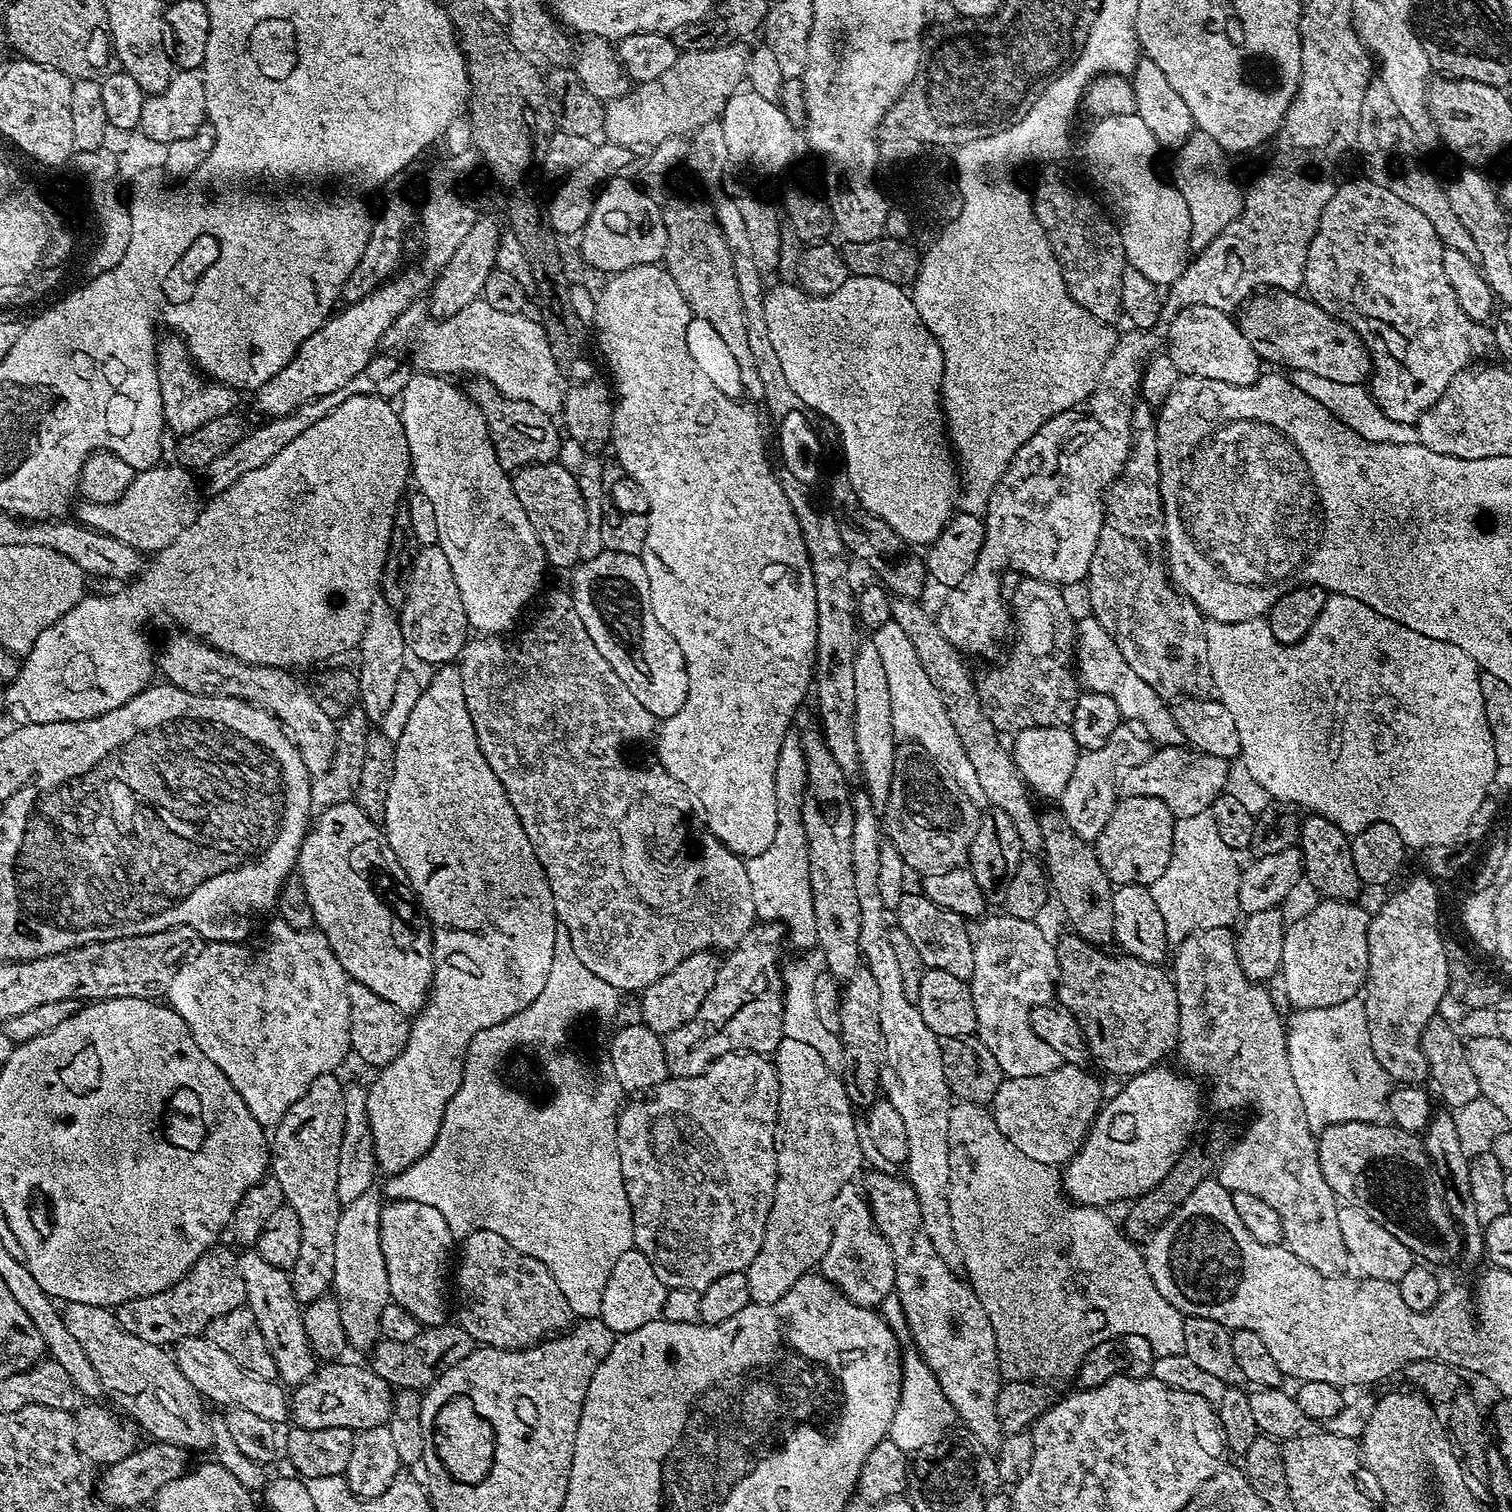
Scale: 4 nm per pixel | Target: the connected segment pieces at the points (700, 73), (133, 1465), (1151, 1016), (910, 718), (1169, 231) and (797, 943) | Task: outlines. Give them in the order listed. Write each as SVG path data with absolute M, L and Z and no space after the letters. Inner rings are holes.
M737 42L710 50L680 52L670 70L653 80L641 80L624 96L607 101L602 127L603 135L608 135L607 143L651 150L662 142L683 137L683 132L699 133L715 125L727 100L745 83L750 52L744 47Z
M148 1442L148 1445L137 1447L122 1462L114 1462L103 1469L98 1476L98 1496L109 1509L134 1508L138 1504L155 1501L156 1496L170 1482L189 1471L189 1449L179 1448L173 1444Z
M1067 934L1055 941L1056 974L1054 996L1061 1008L1074 1016L1081 1028L1091 1063L1096 1063L1112 1076L1131 1078L1146 1070L1157 1067L1163 1056L1175 1051L1178 1022L1177 992L1172 979L1159 971L1157 965L1147 964L1132 956L1115 954L1111 956L1103 947L1086 942L1081 936Z
M889 622L875 629L871 636L871 647L874 649L874 655L880 660L890 692L892 731L897 737L918 745L925 756L935 761L947 773L951 783L971 804L987 805L988 799L986 794L982 794L982 785L974 774L974 766L970 766L970 758L966 758L966 750L962 750L958 734L954 734L954 726L950 726L950 718L944 709L940 691L930 682L926 670L922 670L918 654L914 646L910 646L910 638L906 638L902 626Z
M1129 114L1129 115L1126 115L1126 116L1106 116L1106 117L1097 119L1095 121L1095 123L1093 123L1093 124L1096 124L1096 125L1094 125L1093 128L1089 130L1088 137L1086 137L1085 140L1084 140L1084 168L1085 168L1086 171L1088 171L1088 176L1089 176L1090 179L1092 179L1093 186L1096 187L1097 190L1100 191L1102 195L1104 195L1105 202L1108 203L1110 207L1112 207L1112 212L1113 212L1114 215L1116 215L1116 224L1117 224L1118 227L1120 227L1120 248L1121 249L1119 248L1119 251L1122 253L1122 256L1123 256L1122 251L1124 251L1124 256L1125 256L1126 259L1128 259L1128 261L1126 261L1127 267L1133 268L1133 270L1135 270L1135 272L1145 276L1145 278L1147 278L1147 280L1149 280L1150 283L1152 283L1154 285L1157 285L1157 286L1171 285L1172 281L1179 278L1180 273L1182 271L1182 265L1185 263L1185 260L1184 260L1184 239L1186 239L1187 236L1188 236L1188 223L1190 223L1190 217L1188 215L1189 203L1184 200L1183 191L1181 191L1181 189L1179 187L1171 188L1170 185L1163 184L1163 182L1160 181L1160 176L1159 176L1158 173L1156 173L1155 166L1152 165L1152 159L1155 158L1156 151L1158 151L1157 142L1156 142L1155 138L1152 137L1152 135L1150 134L1150 130L1146 130L1146 126L1142 126L1142 122L1139 120L1138 117L1136 117L1134 114Z
M788 750L776 761L776 829L770 846L747 861L750 894L757 919L784 927L787 941L796 948L813 949L816 945L814 908L810 894L808 859L804 853L804 833L800 831L798 801L802 795L804 765L792 760Z

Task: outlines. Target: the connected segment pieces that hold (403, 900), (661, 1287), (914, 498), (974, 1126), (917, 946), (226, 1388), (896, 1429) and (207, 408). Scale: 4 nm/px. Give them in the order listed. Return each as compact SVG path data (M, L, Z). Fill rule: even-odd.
M353 802L331 804L317 816L320 817L311 821L300 841L298 857L298 875L312 907L315 927L328 939L328 948L349 981L369 987L403 1014L419 1012L430 994L432 933L429 921L414 903L413 897L388 869L389 857L377 821L369 818Z
M636 1247L626 1250L618 1262L614 1262L614 1270L610 1270L610 1278L606 1278L606 1290L602 1290L602 1310L599 1319L613 1334L623 1334L630 1330L638 1330L638 1326L646 1326L646 1322L661 1319L664 1303L670 1296L670 1289L654 1274L654 1266L650 1266L650 1258L642 1254Z
M849 275L848 280L842 282L842 286L838 286L829 296L808 296L800 291L799 287L789 284L780 284L777 288L769 287L764 293L764 330L770 346L774 348L774 354L778 356L778 366L782 366L784 388L792 391L805 404L805 409L813 408L818 415L825 416L836 427L836 432L840 435L840 448L844 451L842 472L848 477L860 507L886 522L886 526L891 532L896 532L905 545L931 544L954 512L954 460L946 447L946 436L942 431L940 383L944 363L938 342L924 329L924 323L920 321L916 308L912 305L911 295L899 284L882 282L882 278Z
M956 1102L948 1109L948 1205L950 1206L950 1222L954 1226L954 1238L960 1247L962 1265L968 1271L967 1283L980 1300L988 1321L996 1336L996 1355L1000 1362L1000 1372L1008 1380L1028 1380L1031 1382L1048 1382L1067 1364L1075 1365L1091 1350L1094 1344L1108 1340L1112 1336L1138 1334L1146 1338L1156 1357L1178 1355L1184 1351L1184 1316L1154 1286L1150 1274L1144 1265L1143 1251L1124 1235L1123 1231L1107 1216L1107 1211L1096 1206L1066 1202L1062 1195L1062 1184L1058 1179L1055 1167L1034 1162L1034 1158L1026 1158L1015 1146L1004 1139L998 1126L992 1121L989 1109L979 1104Z
M909 891L898 902L894 909L895 927L910 938L914 950L918 950L918 958L922 958L925 968L946 970L946 974L954 974L954 978L965 982L972 978L972 941L970 932L964 929L965 921L953 912L931 904L919 891Z
M203 1335L179 1340L174 1346L174 1359L186 1382L190 1382L190 1386L194 1386L194 1390L200 1393L205 1401L213 1400L214 1403L221 1404L221 1409L224 1410L231 1407L251 1410L258 1414L258 1418L266 1418L266 1422L277 1426L283 1425L283 1420L289 1419L290 1396L276 1380L263 1380L242 1370L242 1366L238 1366L234 1358L229 1358L223 1350L218 1350L218 1346L205 1340Z
M919 1354L911 1355L905 1355L902 1360L900 1400L896 1404L892 1424L888 1427L888 1436L905 1454L913 1454L912 1452L918 1451L919 1448L926 1447L931 1440L939 1441L953 1427L951 1424L954 1424L950 1402L942 1394L926 1362Z
M161 335L156 341L156 373L162 394L164 422L169 433L179 438L205 426L214 418L236 412L240 408L241 393L228 384L209 382L191 363L188 345L179 335Z

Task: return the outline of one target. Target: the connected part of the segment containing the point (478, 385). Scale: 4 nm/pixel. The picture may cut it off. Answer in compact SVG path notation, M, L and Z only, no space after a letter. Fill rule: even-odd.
M479 378L473 379L469 384L472 385L466 388L466 395L483 414L484 421L488 427L488 437L494 446L498 462L503 466L505 472L512 474L515 473L517 468L527 468L529 464L551 464L559 457L556 455L560 452L561 433L558 428L558 433L556 433L556 428L552 425L553 417L549 413L530 406L530 402L518 402L517 400L506 398L502 393L497 392L491 384Z

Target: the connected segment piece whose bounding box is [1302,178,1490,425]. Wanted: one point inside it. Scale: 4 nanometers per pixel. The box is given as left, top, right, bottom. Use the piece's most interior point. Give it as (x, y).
(1373, 264)

